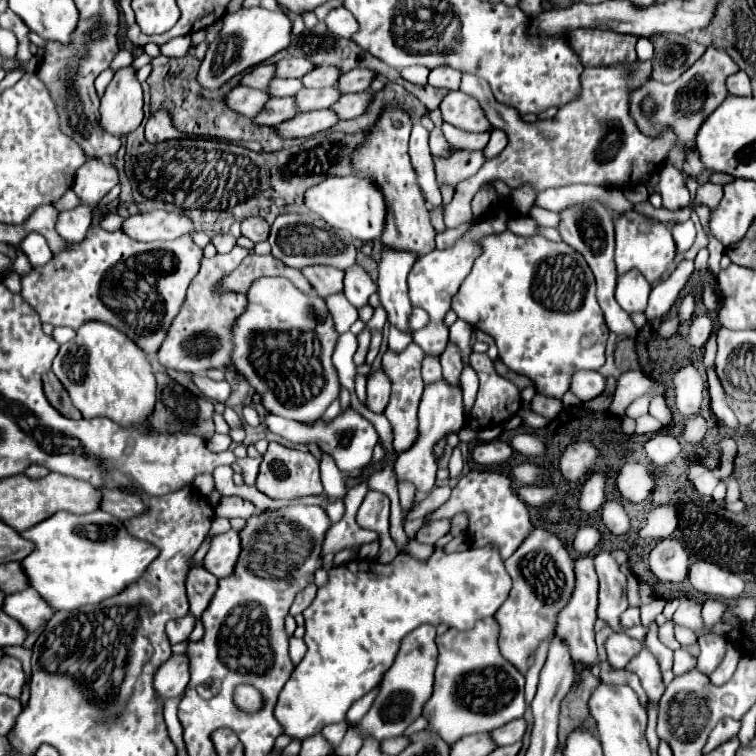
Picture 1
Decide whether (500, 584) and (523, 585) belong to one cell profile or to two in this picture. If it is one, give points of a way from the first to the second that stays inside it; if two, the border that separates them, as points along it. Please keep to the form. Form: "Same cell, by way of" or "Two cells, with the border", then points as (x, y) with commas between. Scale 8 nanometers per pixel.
Two cells, with the border (495, 616), (498, 609), (508, 598), (513, 585), (510, 574), (506, 571), (505, 562)

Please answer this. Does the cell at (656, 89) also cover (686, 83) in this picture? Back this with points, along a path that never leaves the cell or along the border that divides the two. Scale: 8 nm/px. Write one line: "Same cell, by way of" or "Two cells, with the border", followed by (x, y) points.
Same cell, by way of (671, 88)

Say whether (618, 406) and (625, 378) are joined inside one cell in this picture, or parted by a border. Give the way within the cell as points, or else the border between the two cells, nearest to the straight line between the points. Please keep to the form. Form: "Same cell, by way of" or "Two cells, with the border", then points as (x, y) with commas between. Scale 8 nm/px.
Same cell, by way of (627, 390)

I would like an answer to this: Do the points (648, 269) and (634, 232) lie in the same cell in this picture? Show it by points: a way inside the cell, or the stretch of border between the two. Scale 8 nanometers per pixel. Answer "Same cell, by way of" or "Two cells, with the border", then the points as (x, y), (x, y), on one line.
Same cell, by way of (635, 244)

